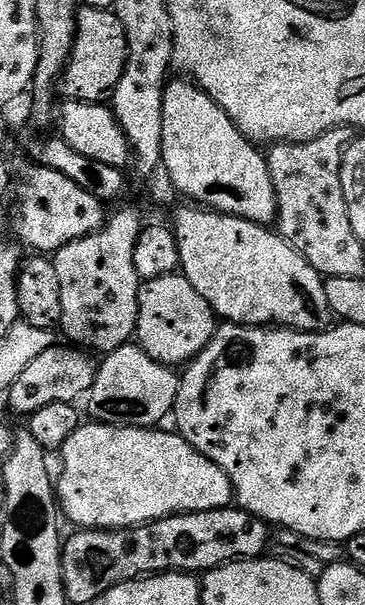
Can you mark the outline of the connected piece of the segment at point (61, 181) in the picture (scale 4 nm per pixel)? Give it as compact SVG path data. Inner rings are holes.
M33 167L29 181L22 183L21 194L17 197L16 240L22 246L30 245L38 254L52 255L67 243L99 232L106 220L106 206L95 199L95 195L79 187L79 183L71 183L71 179L67 179L67 175L59 175L59 171Z

